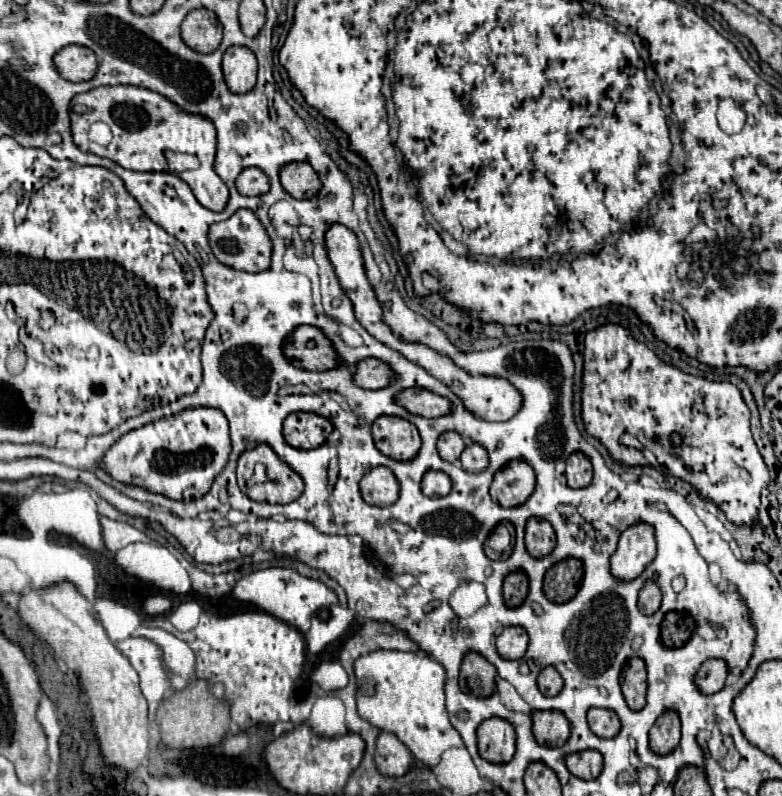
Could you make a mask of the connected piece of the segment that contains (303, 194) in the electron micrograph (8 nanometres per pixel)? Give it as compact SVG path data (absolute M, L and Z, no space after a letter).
M287 163L279 177L283 189L295 199L311 199L321 189L321 181L309 163Z

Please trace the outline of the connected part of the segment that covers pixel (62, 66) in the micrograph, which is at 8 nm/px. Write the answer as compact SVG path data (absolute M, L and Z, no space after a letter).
M67 45L53 57L59 75L67 81L87 81L97 71L95 53L81 45Z

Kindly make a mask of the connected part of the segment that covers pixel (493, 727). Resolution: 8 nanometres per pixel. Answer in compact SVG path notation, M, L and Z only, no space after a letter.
M499 717L483 721L477 729L477 749L489 763L509 763L515 753L513 727Z

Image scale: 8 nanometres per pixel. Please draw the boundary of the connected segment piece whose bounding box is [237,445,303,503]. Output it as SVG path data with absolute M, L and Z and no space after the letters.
M257 445L255 449L251 451L245 451L241 457L239 457L239 467L237 467L237 481L239 485L243 487L243 491L249 495L249 489L245 487L245 481L247 481L247 467L255 465L255 463L263 463L265 465L265 475L267 475L267 481L273 481L281 487L281 495L275 495L275 503L291 503L295 501L301 493L303 493L303 481L301 477L289 467L285 465L275 453L271 447L267 445Z

